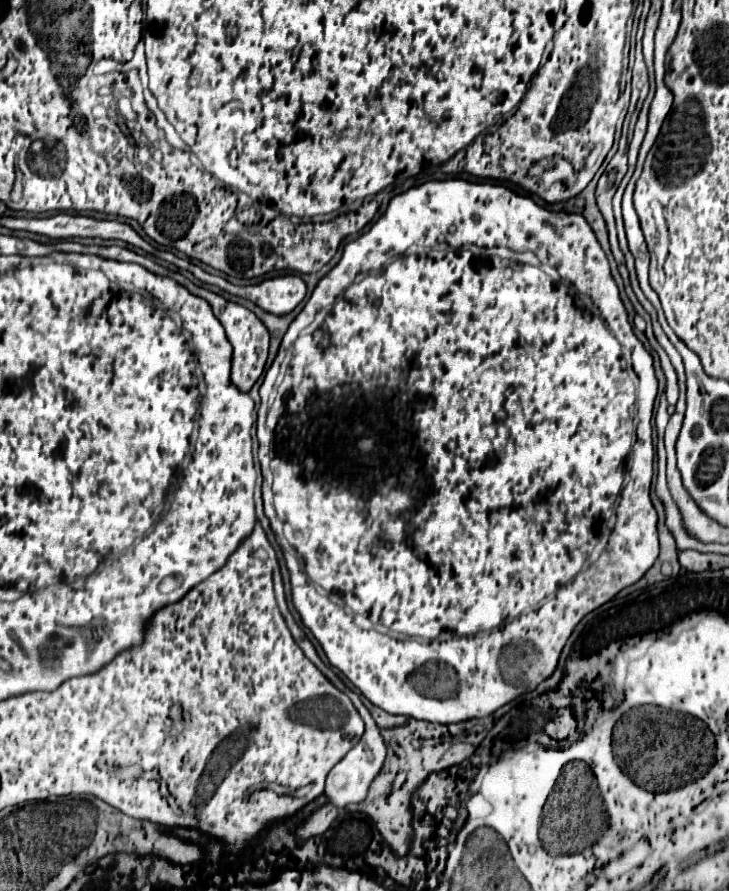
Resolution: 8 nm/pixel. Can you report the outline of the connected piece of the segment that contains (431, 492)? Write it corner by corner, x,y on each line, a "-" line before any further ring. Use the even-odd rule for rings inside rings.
459,177
446,180
430,180
430,182
424,182
424,184
416,186
416,188
410,188
404,194
394,196
390,200
386,212
378,218
378,222
374,222
374,226
366,234
362,234
354,242
346,244
340,262
318,282
318,286
314,288
314,292
310,296
310,300
306,302
306,308
302,308
302,311
294,318
285,333
278,354
267,370
265,379
259,389
261,401
257,412
256,435
259,442
258,459
263,476
262,490
264,490
264,494
262,494
262,500
264,513
270,522
270,526
272,526
272,530
274,530
274,534
276,534
278,544
282,546
282,552
284,552
284,560
286,560
286,566
288,566
288,572
290,572
290,584
292,584
292,604
298,610
304,626
310,628
310,632
320,642
320,646
326,652
330,664
336,666
374,706
386,710
388,714
402,714
402,716
410,716
410,718
416,718
416,720
438,722
438,724
454,724
454,722
462,722
462,720
470,720
470,718
484,718
484,716
490,716
492,712
496,712
498,708
502,708
504,704
512,702
522,692
526,692
526,688
524,686
508,684
505,677
516,677
518,674
526,674
526,666
532,664
532,662
546,664
544,667
544,677
548,678
551,676
556,669
556,664
558,664
558,656
560,656
568,636
572,634
574,626
588,612
592,612
598,606
602,606
604,602
612,600
626,586
638,582
644,576
644,572
658,558
658,514
656,514
656,510
652,506
652,500
650,500
650,482
652,482
653,478
653,462
655,458
652,438
653,430
652,426
650,426
650,420
653,417
656,394
658,394
658,378
654,374
654,360
652,360
650,352
642,346
642,342
632,332
632,326
628,322
628,312
626,312
624,302
620,298
620,290
618,290
618,286
616,286
616,282
614,282
614,278
610,274
608,258
606,258
602,246
598,244
598,240
594,236
594,230
584,220
584,216
580,216
580,214
566,214
566,212
550,212
546,208
536,206
534,200
530,200
526,196
520,196
520,194
512,192
510,188
502,186
502,184
466,182
466,180
-
464,244
496,246
496,256
516,264
514,266
512,264
500,264
502,260
494,262
494,260
490,260
486,256
474,256
470,250
448,250
446,252
446,246
448,248
460,248
-
330,306
332,306
332,310
324,318
322,326
312,328
312,332
308,332
308,326
314,322
314,316
322,308
330,308
-
285,344
290,344
294,350
292,350
292,358
290,358
288,370
284,374
284,380
276,388
278,394
274,398
274,404
270,406
269,393
275,388
280,366
285,358
-
626,462
628,462
627,467
630,474
630,482
626,484
628,486
628,496
622,496
622,492
624,492
622,482
624,482
624,474
626,474
-
618,494
620,494
620,504
616,508
616,526
614,526
614,530
610,532
606,528
596,527
594,520
602,522
608,516
606,510
614,508
-
444,630
452,630
452,634
460,634
460,638
464,638
464,640
436,640
436,638
440,638
440,634
444,634

